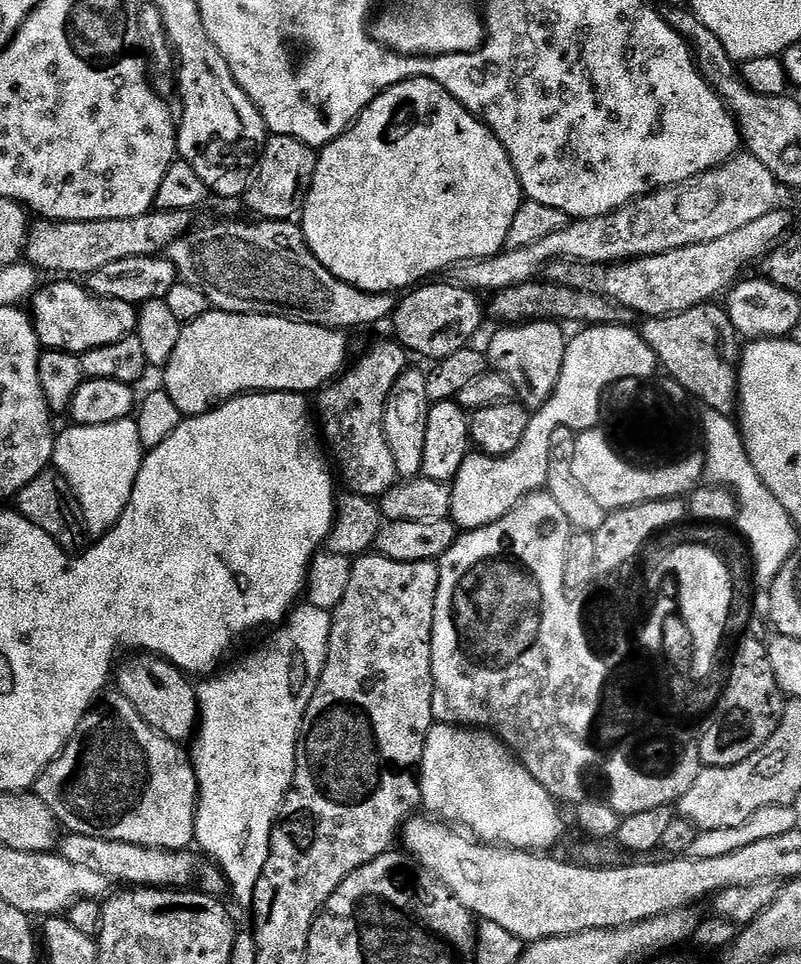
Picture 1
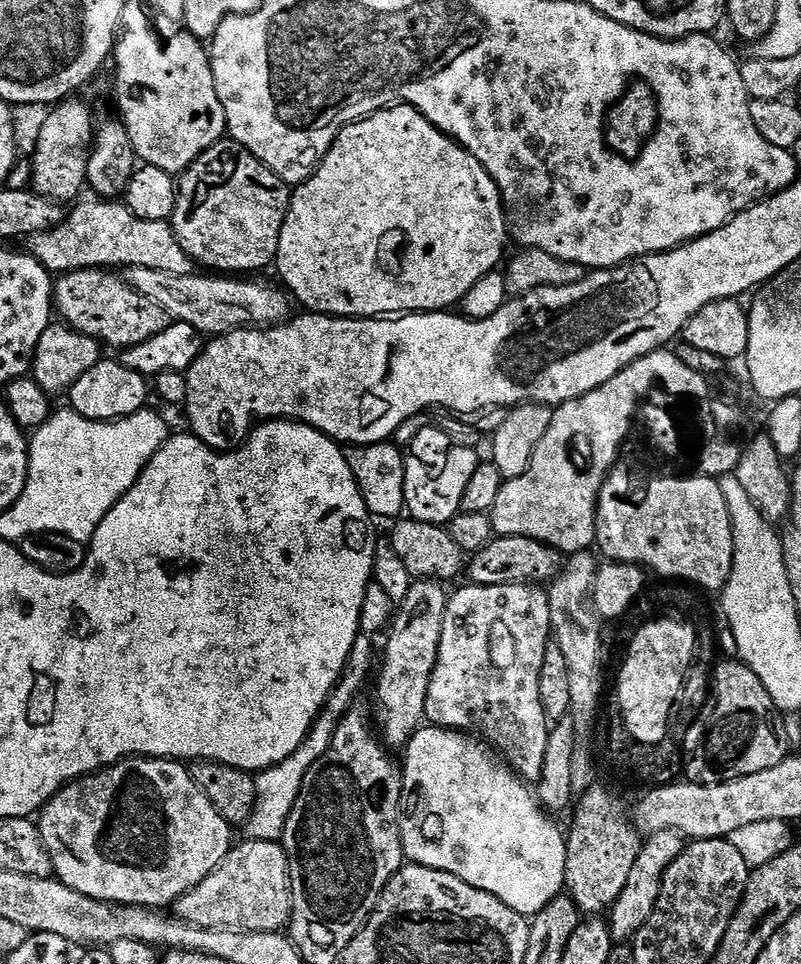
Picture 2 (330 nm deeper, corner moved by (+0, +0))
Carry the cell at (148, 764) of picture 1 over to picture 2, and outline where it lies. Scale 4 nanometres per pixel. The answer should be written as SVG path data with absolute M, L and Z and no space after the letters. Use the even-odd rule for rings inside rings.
M133 756L127 760L120 760L117 764L111 764L109 768L101 768L100 771L93 772L91 776L82 776L80 779L64 785L40 809L38 827L42 842L52 859L55 879L78 894L88 896L92 900L102 900L111 906L132 905L135 908L167 909L165 907L168 903L169 907L194 886L198 886L198 882L202 882L202 878L211 874L224 861L228 851L234 847L233 825L228 824L226 818L222 818L222 814L218 814L218 810L214 810L214 802L210 802L210 798L206 798L206 794L202 794L202 790L194 782L191 771L181 761L163 760L157 756Z

